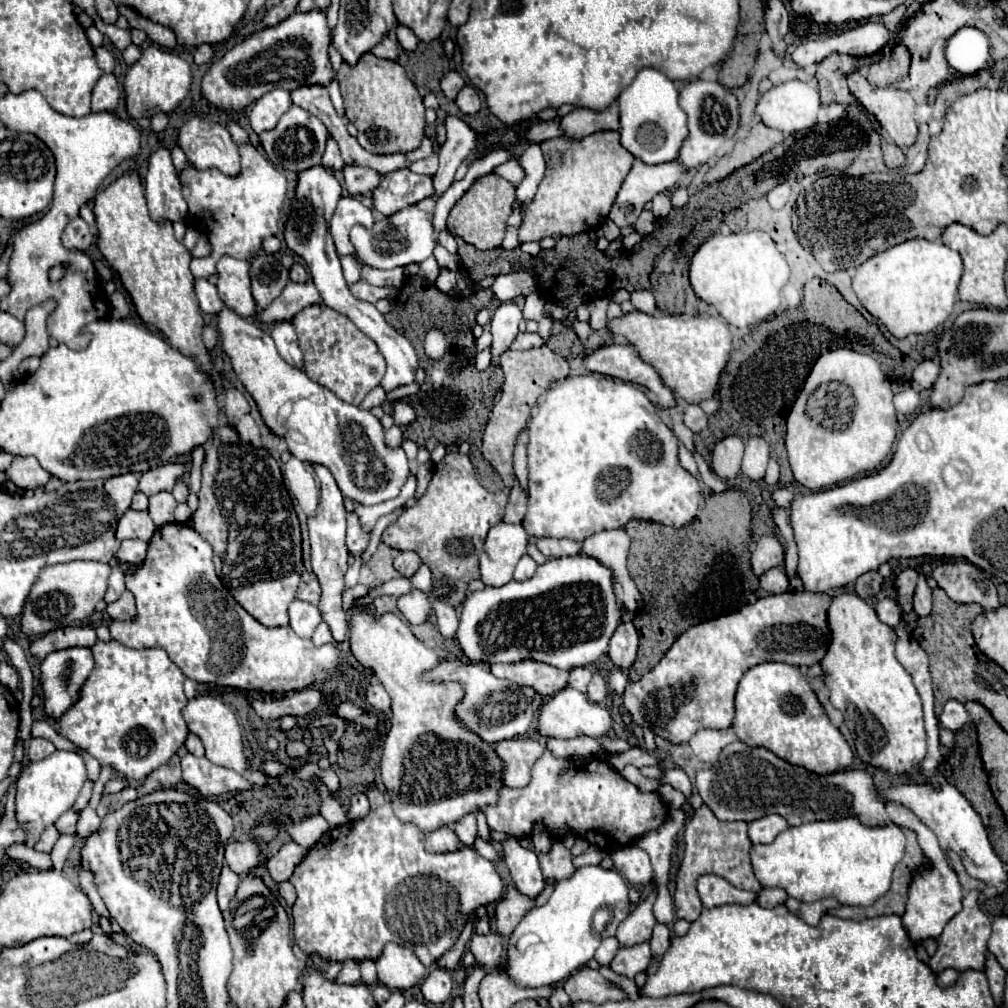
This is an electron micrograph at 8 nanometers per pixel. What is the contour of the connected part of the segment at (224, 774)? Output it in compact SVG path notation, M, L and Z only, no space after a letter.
M186 754L182 758L184 780L194 786L202 796L218 796L232 790L250 790L252 784L230 768L212 764L206 758Z

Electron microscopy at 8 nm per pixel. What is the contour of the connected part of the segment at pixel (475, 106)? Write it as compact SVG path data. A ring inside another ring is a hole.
M464 86L458 96L456 96L456 106L460 108L460 112L464 114L476 114L482 106L482 98L478 94L478 90L474 86Z

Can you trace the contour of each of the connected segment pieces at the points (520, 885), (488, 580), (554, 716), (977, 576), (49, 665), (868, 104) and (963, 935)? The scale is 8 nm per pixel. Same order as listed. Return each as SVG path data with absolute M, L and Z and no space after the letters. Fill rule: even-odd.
M516 838L504 840L504 854L502 854L506 866L510 868L512 880L520 894L528 898L538 898L544 888L544 876L538 866L538 858L532 850L526 850L518 844Z
M496 524L490 528L480 556L480 580L486 586L504 586L512 580L518 560L526 554L528 534L520 524Z
M564 688L558 694L550 696L538 714L538 734L540 736L554 736L554 738L576 738L576 736L592 736L600 738L608 734L612 728L612 712L606 704L592 704L586 696L574 688Z
M946 562L932 572L932 578L954 602L976 602L986 610L994 610L1000 606L996 586L990 582L990 578L984 576L982 570L978 570L970 562Z
M66 648L48 654L40 666L44 708L52 718L60 718L78 698L78 690L94 668L90 648Z
M852 72L848 76L848 88L852 92L852 96L870 112L876 116L876 120L880 122L882 130L888 134L888 138L898 144L900 148L908 148L910 144L914 144L916 140L916 120L914 120L914 108L916 108L916 102L914 98L906 92L906 90L898 90L894 86L888 86L888 88L876 88L872 84L868 84L868 80L860 74L860 72Z
M970 890L964 896L964 908L960 914L956 914L956 918L952 918L952 922L946 924L940 940L938 940L938 950L936 954L930 958L930 968L940 974L946 968L954 968L958 972L964 970L984 970L986 966L986 942L990 938L990 918L980 910L978 906L978 890Z

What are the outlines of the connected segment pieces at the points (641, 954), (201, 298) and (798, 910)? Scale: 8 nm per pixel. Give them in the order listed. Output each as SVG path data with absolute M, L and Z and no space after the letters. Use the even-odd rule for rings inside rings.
M642 942L642 944L636 944L632 948L620 948L614 956L614 960L610 962L610 968L620 974L620 976L626 976L630 980L634 980L634 976L638 972L644 972L648 968L652 960L652 954L650 954L650 942Z
M196 280L194 290L196 290L196 298L198 298L198 304L200 304L202 312L206 312L206 314L218 314L224 308L222 300L218 298L216 286L210 284L208 280Z
M788 898L784 906L786 906L792 914L804 918L804 922L808 922L810 926L816 926L816 924L820 922L822 914L826 914L826 912L832 910L832 908L838 908L840 902L838 902L836 898L824 898L824 900L816 900L816 902L806 904L806 902L798 902L798 900L794 900L794 898Z

